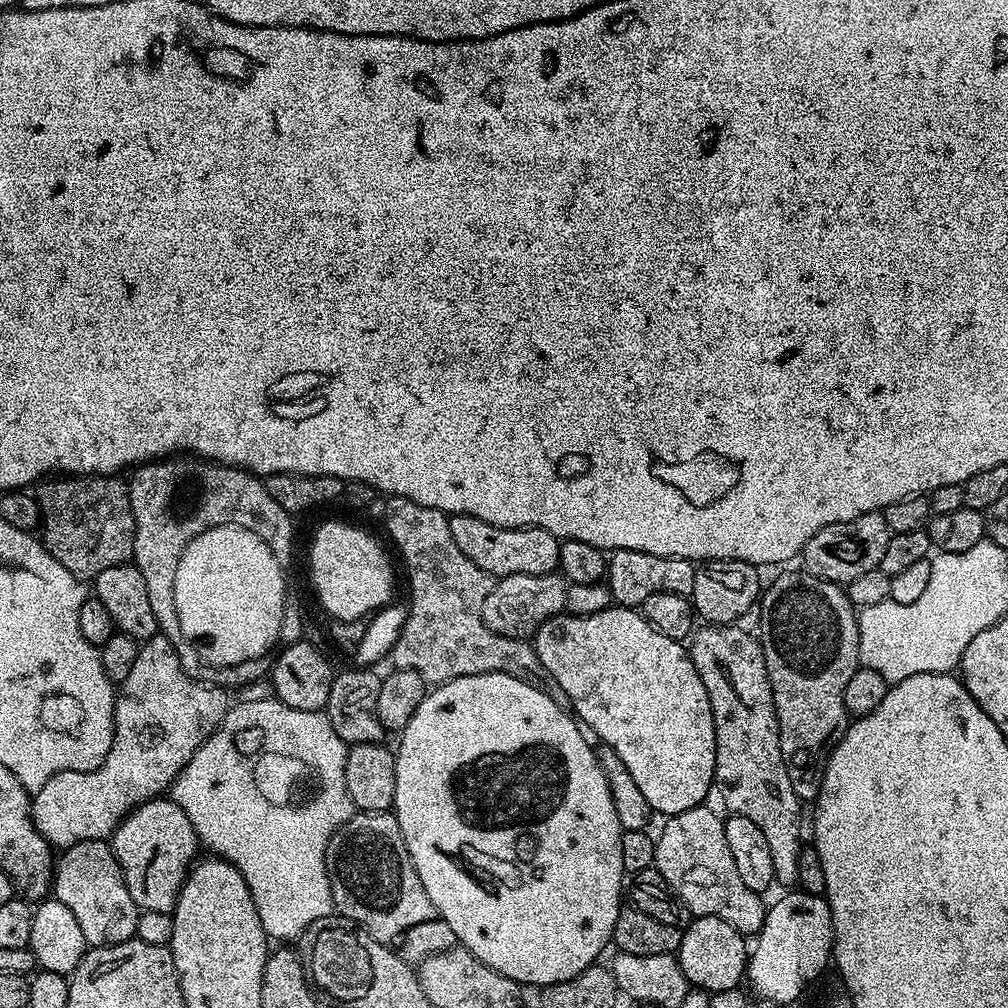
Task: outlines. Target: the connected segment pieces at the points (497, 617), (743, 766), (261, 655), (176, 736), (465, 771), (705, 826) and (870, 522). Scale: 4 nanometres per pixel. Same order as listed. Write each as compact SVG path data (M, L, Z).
M559 571L501 576L493 583L490 594L486 594L480 607L480 617L492 632L515 640L535 637L546 621L564 612L564 592L568 585Z
M704 626L704 628L695 633L690 640L690 655L694 662L694 670L698 670L698 678L702 678L702 686L706 686L706 694L710 698L710 710L714 714L714 734L716 735L716 778L715 787L720 788L720 796L724 799L724 804L729 809L729 813L741 816L742 818L750 818L750 822L754 822L754 826L758 826L758 830L762 830L762 835L766 837L766 842L770 846L770 858L774 858L774 874L776 875L775 883L788 884L784 886L792 886L796 884L796 875L798 874L798 854L802 847L800 841L800 808L802 802L798 798L798 794L794 794L794 786L790 786L790 774L788 767L784 764L784 759L780 753L780 731L778 730L778 722L776 721L776 711L774 710L774 694L768 696L742 696L738 698L734 694L734 690L730 686L730 682L726 680L722 670L717 666L718 662L718 644L714 642L714 626Z
M230 520L200 536L198 540L188 538L184 542L174 570L170 572L172 608L176 614L180 640L196 654L200 670L208 668L220 672L246 662L262 662L270 658L270 654L278 654L285 639L284 624L290 608L290 598L294 595L293 589L288 589L288 580L284 577L280 560L281 553L252 536L250 520Z
M163 634L140 644L138 658L126 682L115 693L114 738L110 754L93 772L59 772L32 797L32 824L48 839L53 849L63 850L87 840L108 840L132 809L147 800L163 797L194 754L220 727L228 713L230 699L223 687L204 684L184 673L174 646Z
M491 672L490 674L459 676L445 684L435 685L425 695L424 700L418 706L418 710L414 710L407 729L399 733L398 740L401 740L404 745L401 748L397 747L395 749L396 803L394 805L394 815L398 826L402 830L402 838L406 842L406 850L410 854L414 870L418 870L418 878L422 878L422 886L426 886L426 894L430 894L430 902L434 902L434 906L438 910L440 917L446 922L446 926L450 926L450 930L454 930L459 947L466 949L470 954L474 954L474 958L486 962L486 966L498 970L498 974L502 974L506 978L516 981L521 986L527 986L527 984L543 986L546 984L566 982L570 978L582 974L582 970L586 970L590 965L597 963L601 959L599 957L600 951L606 946L609 947L612 939L612 931L614 930L614 922L618 922L618 914L622 907L620 896L622 900L622 893L626 888L626 873L622 866L622 838L620 837L622 829L618 822L618 813L614 811L614 798L610 798L608 779L604 771L600 769L595 747L591 743L589 745L587 744L589 740L587 735L580 737L580 732L582 733L581 725L574 722L573 718L573 713L568 708L558 708L556 703L550 700L545 692L534 690L533 685L527 684L524 680L510 678L510 674Z
M701 806L667 817L663 823L664 829L655 837L654 867L670 882L676 897L692 911L693 917L722 918L722 922L730 922L741 934L759 933L766 904L760 901L761 893L742 882L742 874L734 866L734 854L730 854L730 845L726 843L722 816L711 812L708 806Z
M883 511L867 512L858 518L850 518L850 522L828 524L810 542L806 542L802 553L803 567L813 576L829 580L841 586L854 582L854 578L866 574L866 570L880 567L882 554L886 554L886 546L893 532L886 526Z

